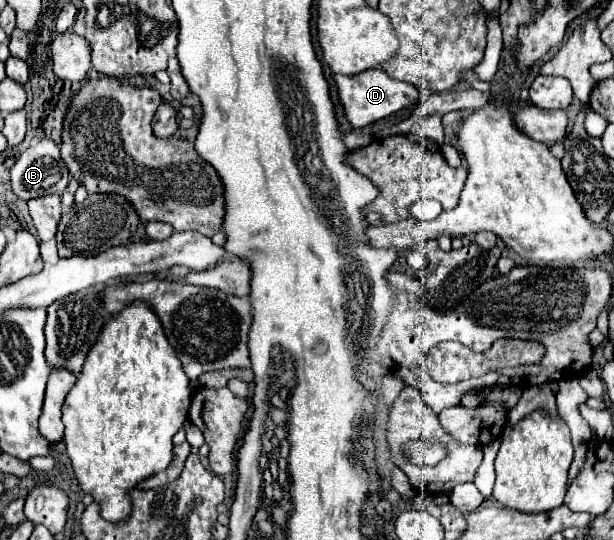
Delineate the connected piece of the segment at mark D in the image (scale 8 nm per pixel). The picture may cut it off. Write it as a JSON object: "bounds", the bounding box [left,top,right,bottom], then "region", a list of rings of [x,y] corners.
{"bounds":[334,67,420,129],"region":[[[380,67],[366,69],[358,75],[334,75],[334,81],[336,81],[340,103],[344,107],[344,115],[354,129],[366,127],[366,125],[370,125],[378,119],[384,119],[408,105],[416,105],[420,99],[420,91],[414,85],[388,77],[386,71]]]}

